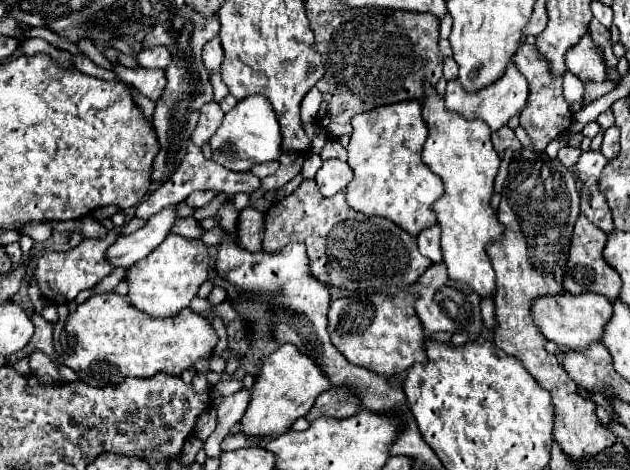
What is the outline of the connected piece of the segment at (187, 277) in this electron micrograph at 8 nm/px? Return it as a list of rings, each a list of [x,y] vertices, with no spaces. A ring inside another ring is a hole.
[[[168,234],[152,254],[130,266],[124,278],[128,282],[128,300],[132,306],[152,318],[176,316],[190,304],[202,282],[208,280],[208,248],[200,240]]]

